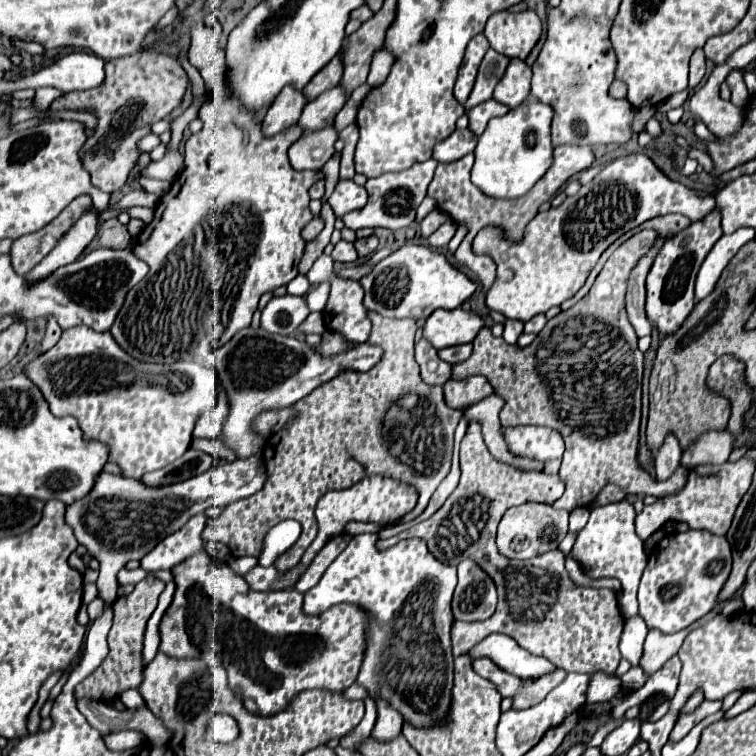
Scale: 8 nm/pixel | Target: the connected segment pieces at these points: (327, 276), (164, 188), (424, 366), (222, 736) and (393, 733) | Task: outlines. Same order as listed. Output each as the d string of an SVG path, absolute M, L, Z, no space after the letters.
M322 254L322 256L314 262L314 266L308 270L306 276L311 284L320 284L320 282L332 280L332 276L336 276L332 256Z
M143 176L140 177L139 183L147 192L158 194L160 197L167 193L171 187L171 182L169 181L145 178Z
M420 340L416 344L416 362L420 366L420 376L430 386L442 386L452 375L450 364L444 364L444 360L438 358L436 348L428 340Z
M216 714L208 722L208 740L214 740L218 744L230 744L240 736L240 728L236 720L228 714Z
M380 700L376 704L376 708L378 708L378 718L376 718L376 724L374 724L374 730L370 736L380 742L388 742L388 740L394 740L396 736L400 736L400 732L402 732L400 714L396 710L392 710L384 700Z

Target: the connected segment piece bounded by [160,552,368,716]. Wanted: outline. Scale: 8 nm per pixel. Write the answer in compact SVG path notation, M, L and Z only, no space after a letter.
M206 552L186 558L174 566L172 572L176 592L170 608L160 620L160 652L178 660L200 658L204 650L216 644L216 654L228 672L228 686L236 692L236 698L242 700L248 712L256 716L274 716L288 708L288 704L304 690L324 688L328 692L342 692L354 684L364 656L364 630L368 620L366 612L360 612L358 606L340 604L320 616L308 616L302 612L300 592L256 592L240 574L232 572L226 562L216 560Z

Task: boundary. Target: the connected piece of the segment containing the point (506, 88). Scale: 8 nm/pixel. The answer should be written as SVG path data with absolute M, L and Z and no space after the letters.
M512 60L504 78L498 82L494 90L494 98L508 108L520 106L530 94L530 78L532 68L524 60Z

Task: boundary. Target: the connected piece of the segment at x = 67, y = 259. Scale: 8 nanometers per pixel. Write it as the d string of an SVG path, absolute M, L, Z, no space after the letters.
M90 208L70 230L68 234L58 242L58 246L46 256L42 258L40 264L36 264L28 274L26 280L28 282L36 282L46 278L48 274L52 274L56 268L74 262L82 250L92 242L92 238L96 236L98 230L98 212L94 208Z

